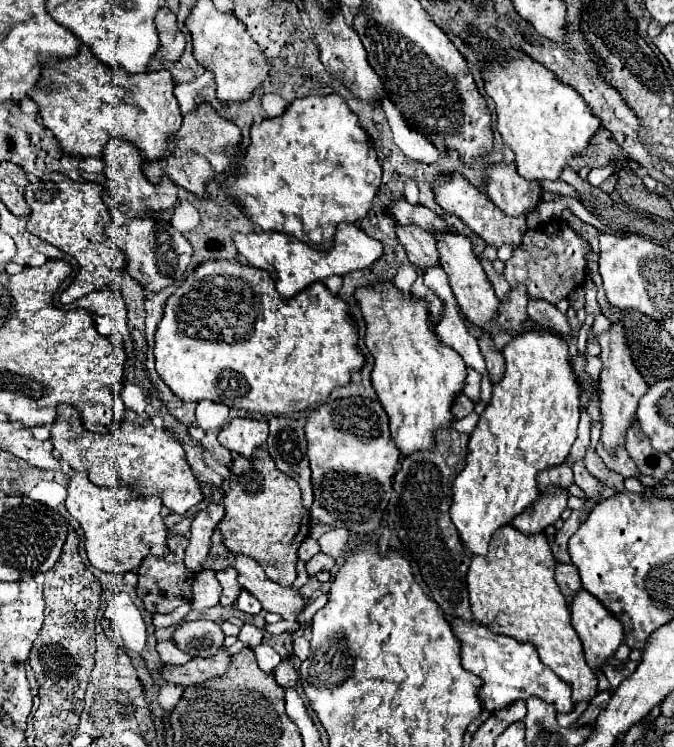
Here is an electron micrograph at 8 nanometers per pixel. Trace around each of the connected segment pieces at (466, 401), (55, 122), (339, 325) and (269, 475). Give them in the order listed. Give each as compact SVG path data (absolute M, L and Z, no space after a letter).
M462 394L460 400L456 396L456 400L454 400L454 414L456 414L456 418L464 418L470 412L474 412L474 402L466 394Z
M88 46L80 48L80 54L74 58L58 60L52 64L46 64L42 68L42 80L50 80L54 84L56 92L44 92L36 90L30 94L30 98L38 104L40 116L44 120L44 126L52 130L52 134L58 140L58 146L66 150L68 156L78 158L102 158L104 156L104 144L112 138L124 138L126 142L132 142L146 160L160 160L170 154L170 150L176 146L176 132L182 124L182 112L180 104L174 96L174 80L168 70L160 72L144 72L144 74L128 74L120 66L108 66L102 60L96 60L92 50Z
M208 260L200 264L184 282L182 286L168 298L164 306L164 318L158 324L156 330L156 346L154 346L154 356L156 356L156 372L160 378L168 384L168 388L180 398L188 402L200 402L200 400L212 400L212 402L222 402L230 408L240 408L246 412L258 412L264 416L278 416L278 414L288 414L288 412L298 412L314 406L316 402L322 402L328 398L328 394L338 388L346 386L350 382L352 372L360 370L364 364L364 356L360 354L358 348L358 328L356 322L348 314L348 304L334 296L322 282L316 282L308 286L304 292L300 292L294 298L282 298L274 294L276 290L272 288L272 276L260 268L246 266L240 262L230 262L230 260Z
M256 448L252 458L238 458L232 462L236 470L230 478L230 492L226 492L226 514L218 528L224 536L224 546L232 554L254 558L268 578L282 586L290 586L296 578L296 550L310 534L310 514L300 502L300 488L296 480L284 476L264 448Z

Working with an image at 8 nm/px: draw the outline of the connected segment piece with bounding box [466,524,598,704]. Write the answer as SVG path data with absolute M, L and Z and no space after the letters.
M510 524L492 536L488 556L472 556L466 576L474 618L492 618L492 628L502 634L516 634L518 640L532 642L540 660L572 688L572 700L592 702L598 680L584 660L584 648L570 624L570 608L554 580L556 560L544 534L522 536Z

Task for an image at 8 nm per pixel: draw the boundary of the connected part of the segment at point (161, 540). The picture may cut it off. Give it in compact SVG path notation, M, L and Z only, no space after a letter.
M76 472L74 476L70 476L68 480L68 498L66 498L66 508L70 512L70 516L74 516L86 536L86 554L88 560L94 568L104 570L104 572L112 572L112 574L126 574L132 570L138 570L138 566L142 564L142 560L152 554L152 556L164 556L168 554L168 546L166 546L166 526L162 522L162 500L158 496L136 496L132 490L128 488L120 488L120 502L114 496L114 488L102 488L96 486L88 480L86 472Z

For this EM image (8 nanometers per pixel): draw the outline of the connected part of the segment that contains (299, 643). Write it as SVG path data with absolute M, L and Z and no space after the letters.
M298 636L294 640L294 656L298 656L300 660L304 660L308 656L308 652L310 652L310 642L304 636Z

